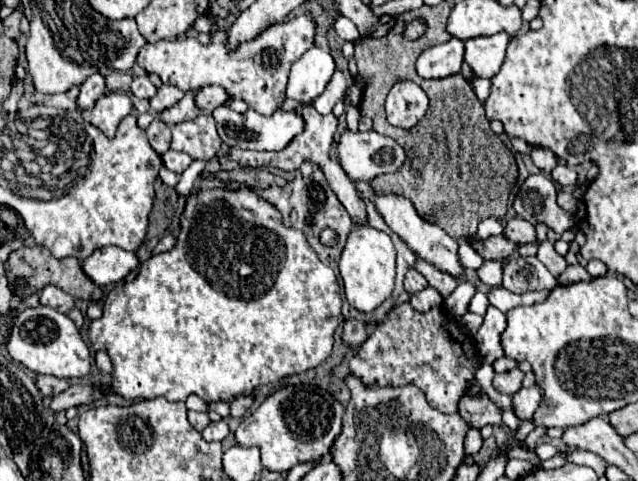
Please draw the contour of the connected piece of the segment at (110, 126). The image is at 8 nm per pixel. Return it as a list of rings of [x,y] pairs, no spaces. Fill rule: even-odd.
[[[107,93],[101,99],[97,99],[93,109],[85,109],[81,113],[91,125],[101,129],[111,139],[111,137],[115,137],[119,121],[125,115],[129,115],[131,109],[133,109],[133,105],[125,93]]]

